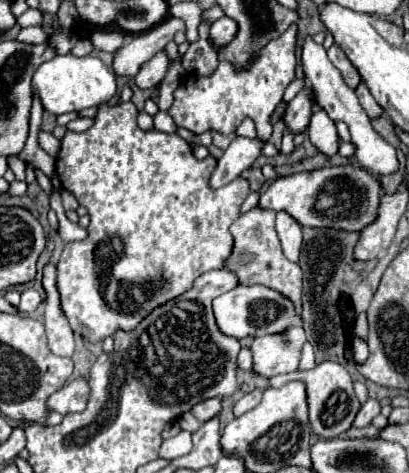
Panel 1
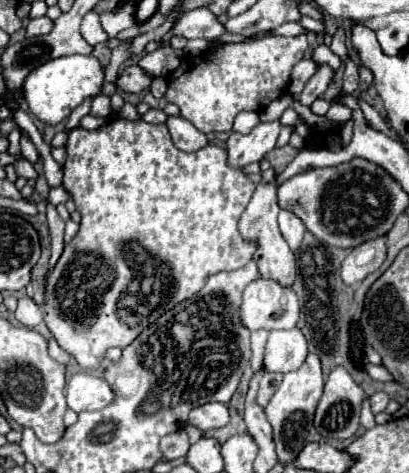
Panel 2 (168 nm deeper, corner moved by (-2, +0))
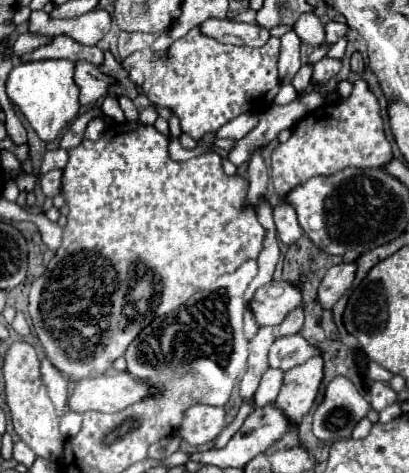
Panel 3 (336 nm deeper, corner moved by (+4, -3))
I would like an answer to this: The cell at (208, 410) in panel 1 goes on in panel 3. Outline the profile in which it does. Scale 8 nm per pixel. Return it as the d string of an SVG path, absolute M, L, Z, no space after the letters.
M192 405L184 413L184 421L182 421L178 433L184 441L188 441L194 447L210 443L224 429L224 425L226 425L224 417L226 417L226 413L222 407Z

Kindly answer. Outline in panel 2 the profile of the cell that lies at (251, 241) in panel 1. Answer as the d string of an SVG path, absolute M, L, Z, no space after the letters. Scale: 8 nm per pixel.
M270 168L266 172L262 172L262 182L256 186L252 200L250 200L248 208L244 210L240 222L238 222L238 230L240 230L240 234L246 242L256 244L254 262L258 264L260 276L290 288L294 284L294 278L296 278L296 258L294 258L294 252L288 248L286 240L282 238L282 234L278 230L276 218L278 218L280 208L278 208L278 202L276 202L276 186L272 182L274 182L274 170Z

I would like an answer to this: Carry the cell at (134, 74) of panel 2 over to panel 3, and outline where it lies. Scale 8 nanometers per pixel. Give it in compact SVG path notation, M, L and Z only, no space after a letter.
M76 61L74 81L80 89L80 105L94 105L100 97L106 95L108 85L114 83L112 77L104 75L98 67L90 65L88 61Z

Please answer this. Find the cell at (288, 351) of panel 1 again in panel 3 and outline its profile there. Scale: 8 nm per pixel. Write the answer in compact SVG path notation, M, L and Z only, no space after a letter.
M290 335L290 337L280 337L274 341L274 345L270 347L268 363L270 367L288 371L296 365L306 363L314 355L320 355L318 347L312 347L302 335Z

